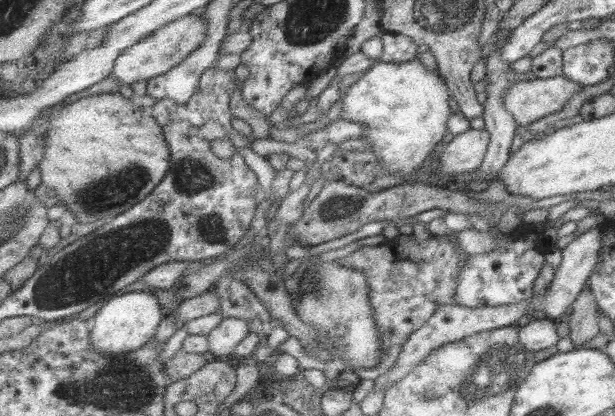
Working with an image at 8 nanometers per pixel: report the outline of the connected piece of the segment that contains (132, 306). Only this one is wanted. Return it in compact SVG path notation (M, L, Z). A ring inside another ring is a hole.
M131 291L122 295L111 297L99 306L93 316L92 346L98 354L122 354L122 352L134 352L138 348L145 347L154 334L156 328L168 314L169 302L162 300L150 292Z

